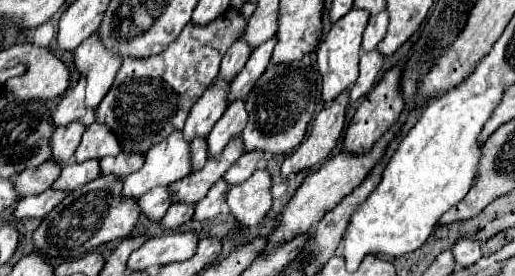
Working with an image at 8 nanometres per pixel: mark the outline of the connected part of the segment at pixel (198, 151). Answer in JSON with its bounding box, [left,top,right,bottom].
[190,139,208,169]

